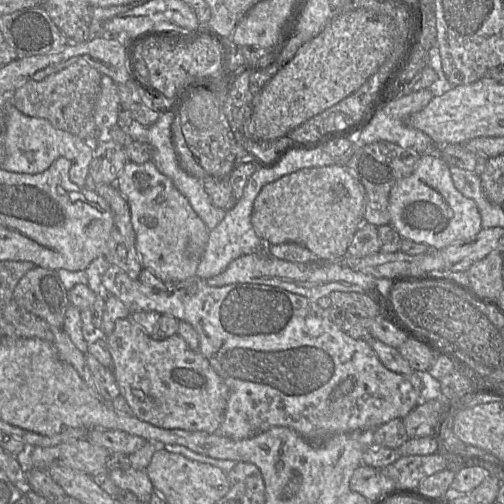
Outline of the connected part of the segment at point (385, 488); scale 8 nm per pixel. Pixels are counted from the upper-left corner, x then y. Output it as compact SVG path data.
M367 465L359 466L350 479L350 489L361 494L369 503L375 502L394 487L396 485L393 480L380 469Z

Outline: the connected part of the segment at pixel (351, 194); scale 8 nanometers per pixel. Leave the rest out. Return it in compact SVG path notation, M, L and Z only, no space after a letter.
M340 164L301 169L268 183L256 197L251 223L265 245L295 243L314 253L320 261L340 261L365 217L365 190L363 185Z

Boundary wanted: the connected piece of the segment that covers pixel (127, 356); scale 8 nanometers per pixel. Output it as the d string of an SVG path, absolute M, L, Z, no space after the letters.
M129 317L118 319L106 340L120 396L125 398L136 418L163 429L202 431L208 434L218 432L228 401L228 387L208 360L199 351L191 350L181 336L176 333L164 340L154 340Z

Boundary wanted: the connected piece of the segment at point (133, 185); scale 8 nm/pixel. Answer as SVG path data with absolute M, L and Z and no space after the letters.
M128 160L114 184L129 204L131 224L135 232L135 248L142 267L167 282L180 282L195 276L209 240L210 230L193 210L189 200L158 170L153 160L142 164Z

